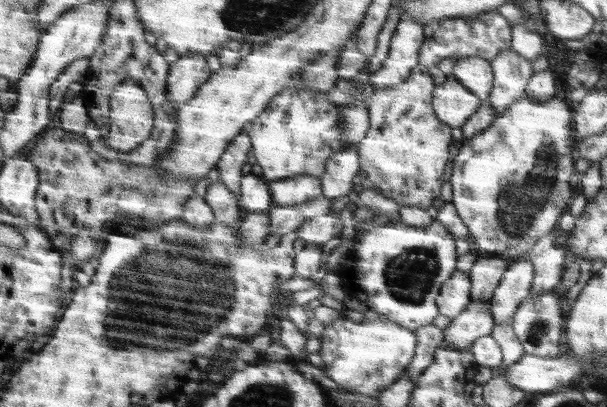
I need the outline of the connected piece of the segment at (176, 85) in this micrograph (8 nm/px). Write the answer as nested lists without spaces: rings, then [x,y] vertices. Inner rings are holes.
[[[200,54],[180,56],[178,61],[170,65],[167,99],[178,106],[187,103],[208,77],[210,77],[210,69],[206,65],[204,56]]]

